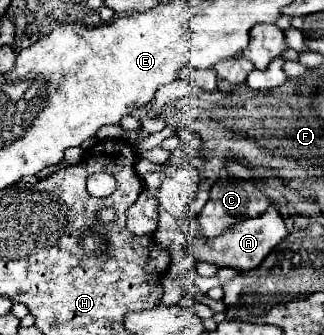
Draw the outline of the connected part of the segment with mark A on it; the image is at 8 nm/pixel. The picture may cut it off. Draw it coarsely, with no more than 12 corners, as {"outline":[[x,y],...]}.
{"outline":[[281,213],[241,221],[215,239],[191,235],[197,263],[251,271],[287,235]]}

